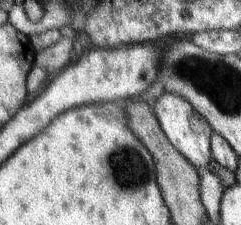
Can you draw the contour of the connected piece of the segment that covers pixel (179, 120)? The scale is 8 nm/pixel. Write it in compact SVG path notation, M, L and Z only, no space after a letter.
M165 90L153 104L155 104L155 116L165 136L169 139L169 142L185 156L195 168L206 167L210 163L210 160L213 159L210 147L210 136L213 130L209 126L209 123L189 104L188 100L185 100L177 93Z

